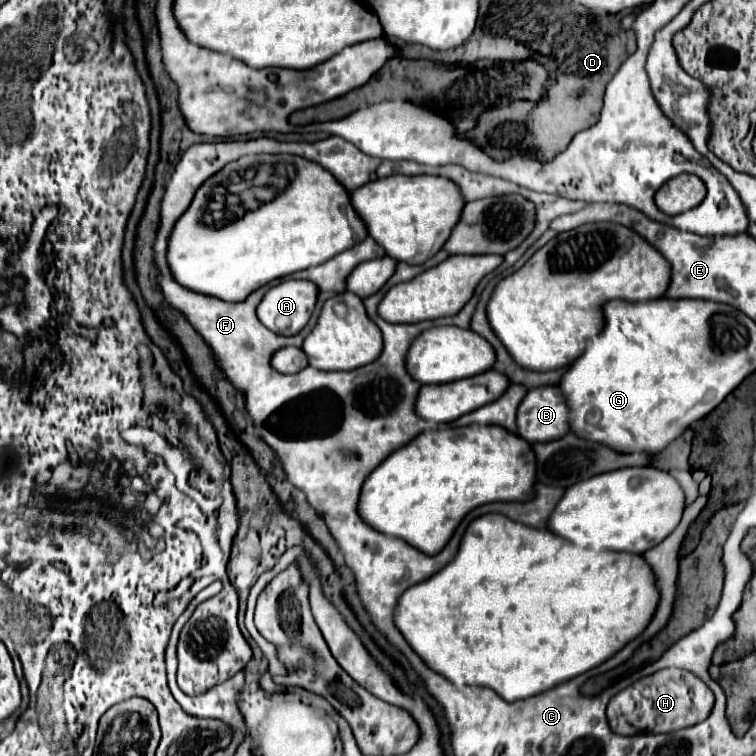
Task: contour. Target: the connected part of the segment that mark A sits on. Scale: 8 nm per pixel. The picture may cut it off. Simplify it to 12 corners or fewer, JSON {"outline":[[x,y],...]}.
{"outline":[[306,279],[274,285],[258,319],[278,335],[308,323],[318,287]]}

